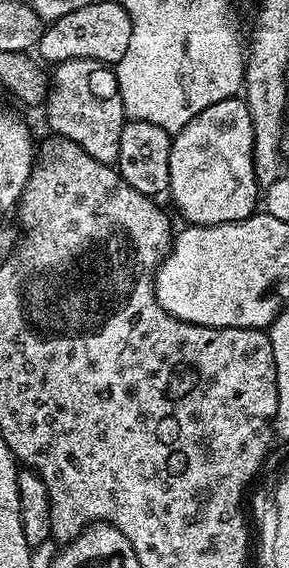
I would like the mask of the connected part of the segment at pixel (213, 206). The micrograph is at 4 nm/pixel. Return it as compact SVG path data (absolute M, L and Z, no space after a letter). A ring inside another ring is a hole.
M233 96L218 104L210 104L198 116L194 116L172 138L168 156L168 189L172 202L180 209L185 223L193 226L213 226L223 222L237 222L253 213L252 192L248 188L252 155L252 121L248 106L239 97Z

